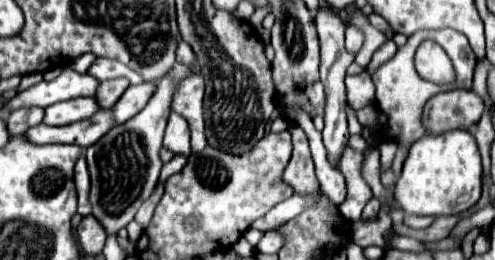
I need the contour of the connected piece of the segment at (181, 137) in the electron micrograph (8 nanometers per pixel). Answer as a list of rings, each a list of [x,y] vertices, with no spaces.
[[[170,114],[168,118],[168,126],[166,126],[166,134],[164,134],[164,146],[174,152],[174,154],[190,154],[190,130],[188,124],[182,116],[178,114]]]

